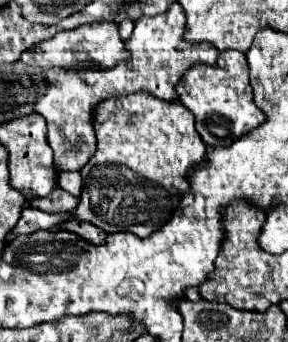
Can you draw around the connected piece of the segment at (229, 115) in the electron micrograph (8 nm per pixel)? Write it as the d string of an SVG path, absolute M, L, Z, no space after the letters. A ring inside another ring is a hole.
M223 50L217 68L205 64L195 64L195 68L189 68L187 76L183 76L183 84L179 84L179 100L195 116L195 128L209 146L233 144L237 138L251 128L257 128L265 120L265 114L251 98L247 58L237 50Z

